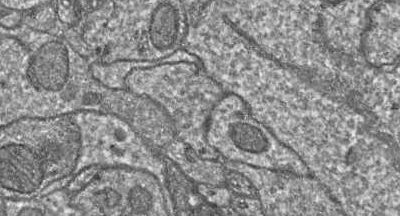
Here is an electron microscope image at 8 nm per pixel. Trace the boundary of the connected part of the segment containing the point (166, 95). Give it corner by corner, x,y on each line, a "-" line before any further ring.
176,62
135,68
126,76
125,85
133,94
147,96
164,109
173,122
176,139
187,144
197,156
210,160
220,159
220,153
207,142
206,131
210,113
225,92
202,67
188,62

